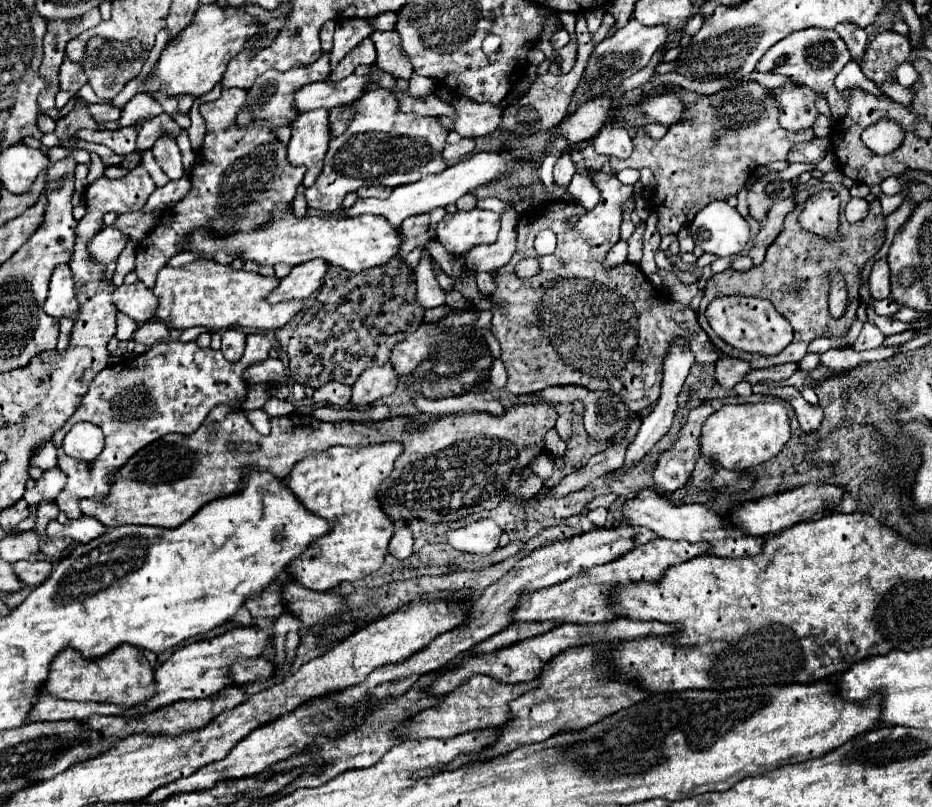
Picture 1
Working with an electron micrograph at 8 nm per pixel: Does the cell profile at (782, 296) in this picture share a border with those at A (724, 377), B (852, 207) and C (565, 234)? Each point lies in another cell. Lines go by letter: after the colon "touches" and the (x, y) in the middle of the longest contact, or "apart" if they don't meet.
A: touches (739, 358)
B: touches (857, 220)
C: touches (699, 322)

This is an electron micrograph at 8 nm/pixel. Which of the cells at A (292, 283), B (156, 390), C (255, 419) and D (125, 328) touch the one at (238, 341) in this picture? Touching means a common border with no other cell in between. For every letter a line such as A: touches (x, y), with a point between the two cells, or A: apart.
A: apart
B: touches (240, 357)
C: apart
D: apart

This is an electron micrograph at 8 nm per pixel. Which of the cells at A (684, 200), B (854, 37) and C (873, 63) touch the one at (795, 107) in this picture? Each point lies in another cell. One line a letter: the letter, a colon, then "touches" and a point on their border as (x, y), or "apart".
A: touches (779, 114)
B: apart
C: apart

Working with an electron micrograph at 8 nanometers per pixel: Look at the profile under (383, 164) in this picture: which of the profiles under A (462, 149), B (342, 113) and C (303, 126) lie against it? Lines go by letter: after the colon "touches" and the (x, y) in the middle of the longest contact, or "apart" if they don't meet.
A: touches (443, 148)
B: touches (348, 125)
C: touches (322, 165)

